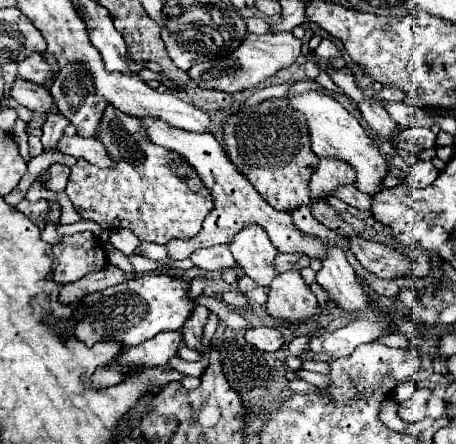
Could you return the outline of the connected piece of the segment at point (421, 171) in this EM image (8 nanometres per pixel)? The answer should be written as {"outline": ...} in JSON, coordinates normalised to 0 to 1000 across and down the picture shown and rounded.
{"outline":[[[912,363],[908,372],[899,372],[895,378],[886,408],[890,408],[904,426],[930,426],[930,421],[939,421],[956,399],[961,399],[961,381],[956,381],[943,363]]]}

